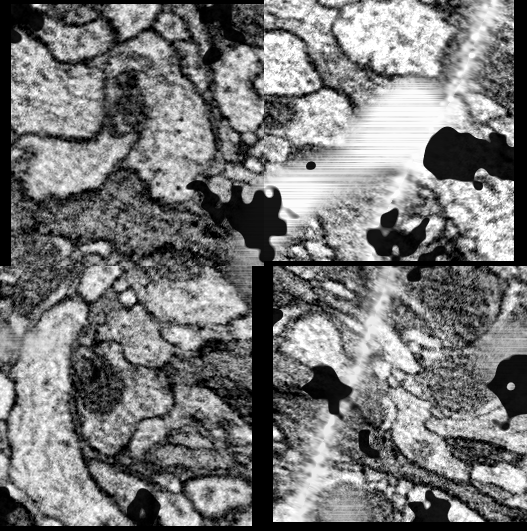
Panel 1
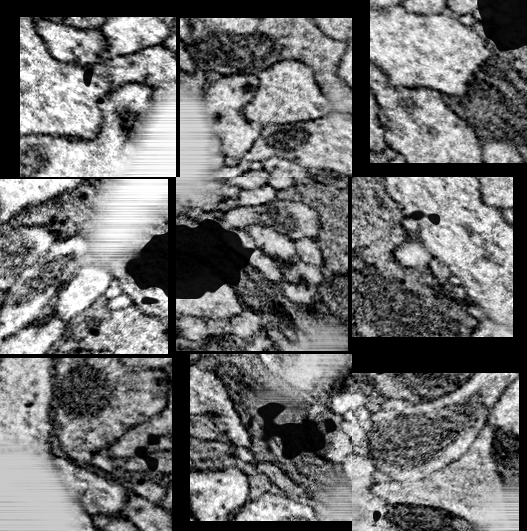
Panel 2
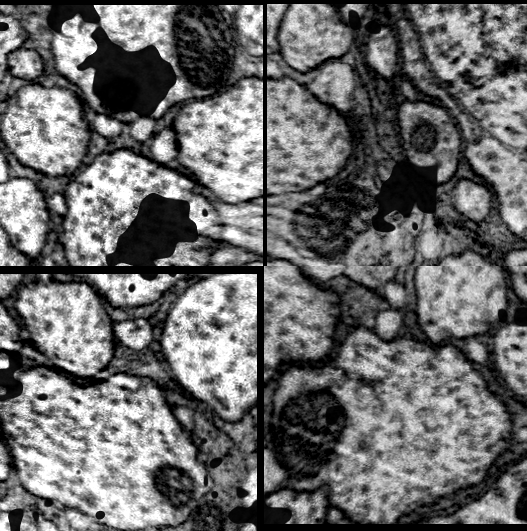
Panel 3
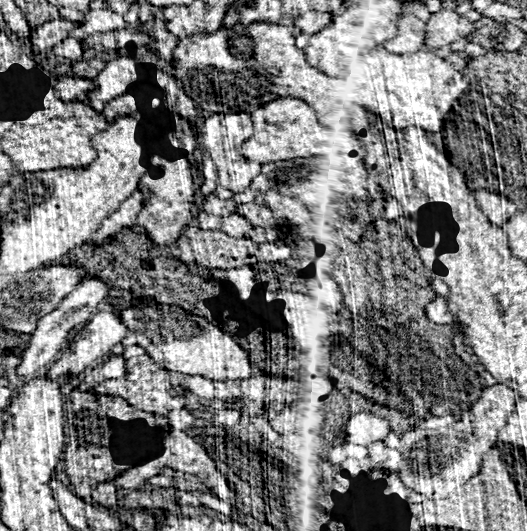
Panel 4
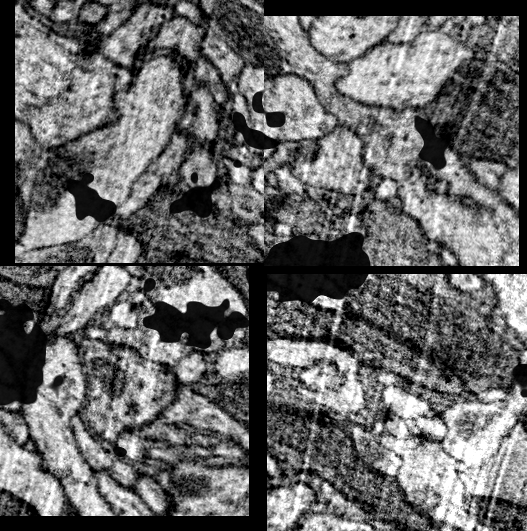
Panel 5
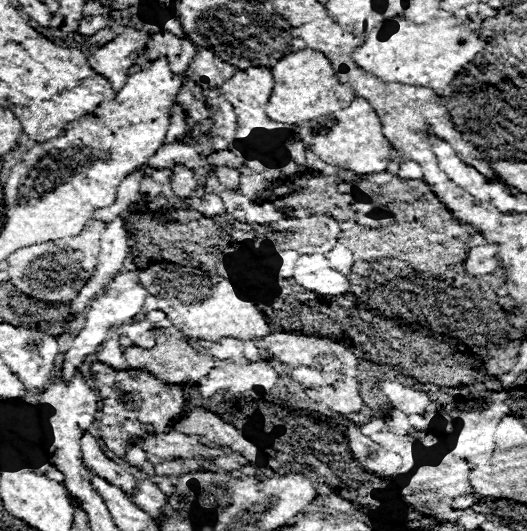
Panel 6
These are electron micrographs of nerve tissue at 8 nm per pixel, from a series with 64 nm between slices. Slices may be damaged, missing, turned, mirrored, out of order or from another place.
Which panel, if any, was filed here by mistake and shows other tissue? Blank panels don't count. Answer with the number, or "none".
3

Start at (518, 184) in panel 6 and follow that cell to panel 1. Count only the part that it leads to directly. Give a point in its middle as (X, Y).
(483, 108)

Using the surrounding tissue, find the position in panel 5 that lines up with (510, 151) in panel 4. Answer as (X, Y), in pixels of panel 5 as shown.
(505, 112)

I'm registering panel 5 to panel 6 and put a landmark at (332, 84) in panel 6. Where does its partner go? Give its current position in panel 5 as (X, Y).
(316, 111)

